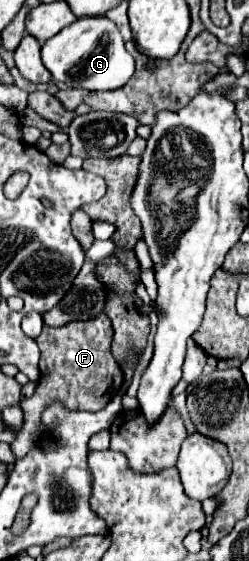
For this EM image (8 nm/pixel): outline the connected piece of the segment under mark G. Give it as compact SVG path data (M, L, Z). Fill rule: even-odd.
M106 16L78 18L44 42L42 62L50 74L68 88L82 90L118 90L134 74L134 58L126 52L118 26Z

